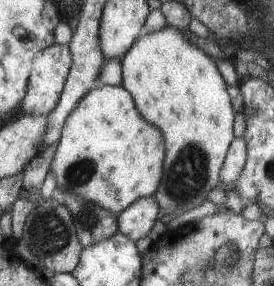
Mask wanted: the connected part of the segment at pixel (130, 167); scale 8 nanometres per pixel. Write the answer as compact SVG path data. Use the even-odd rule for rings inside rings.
M122 84L94 87L65 119L61 139L50 165L57 186L55 194L61 198L69 193L118 215L137 199L153 196L157 191L163 177L163 153L163 133L141 117L132 95Z

